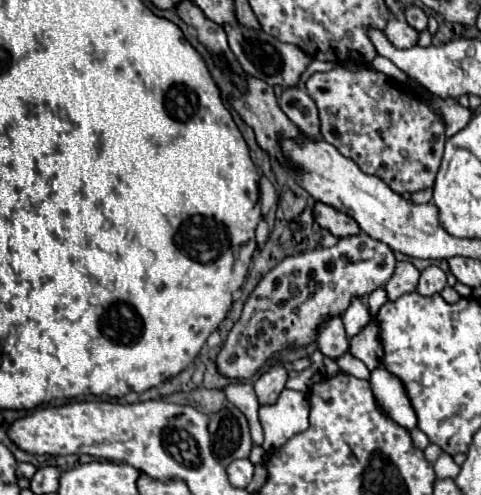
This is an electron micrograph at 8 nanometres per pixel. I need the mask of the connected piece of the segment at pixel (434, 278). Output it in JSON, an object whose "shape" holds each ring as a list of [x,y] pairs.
{"shape":[[[430,265],[422,271],[420,283],[418,283],[420,295],[434,295],[434,293],[440,293],[444,287],[446,287],[446,273],[440,267]]]}

